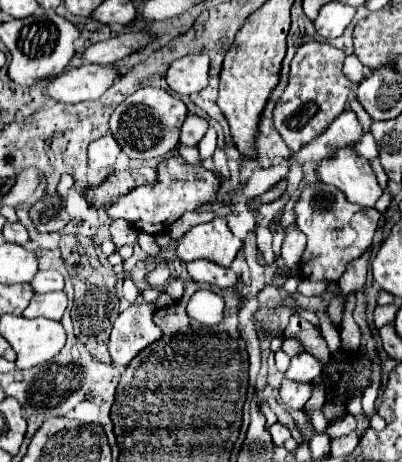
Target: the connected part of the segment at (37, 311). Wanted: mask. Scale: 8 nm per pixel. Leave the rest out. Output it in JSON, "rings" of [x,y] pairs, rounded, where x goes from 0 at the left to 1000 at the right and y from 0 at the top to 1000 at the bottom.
{"rings":[[[122,632],[122,636],[87,636],[77,658],[62,667],[62,688],[122,688],[122,693],[152,693],[157,675],[167,667],[167,636],[152,632]]]}

